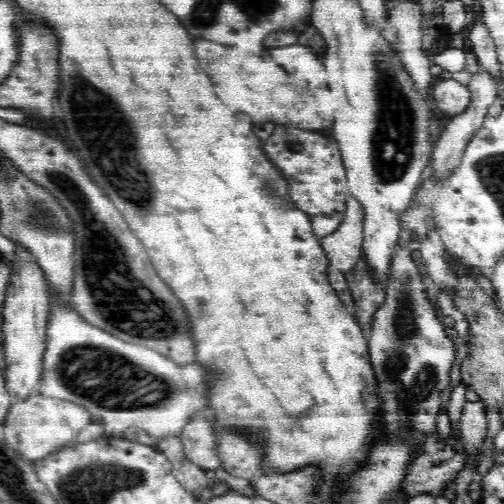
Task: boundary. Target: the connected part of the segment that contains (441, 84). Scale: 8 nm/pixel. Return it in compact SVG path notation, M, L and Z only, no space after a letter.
M439 80L432 88L432 99L438 112L461 115L470 106L470 90L456 80Z

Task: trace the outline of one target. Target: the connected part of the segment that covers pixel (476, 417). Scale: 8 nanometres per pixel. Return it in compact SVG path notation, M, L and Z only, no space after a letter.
M482 400L466 401L459 425L464 436L465 452L473 452L473 460L478 460L478 451L474 451L474 448L480 448L488 434L488 418Z

